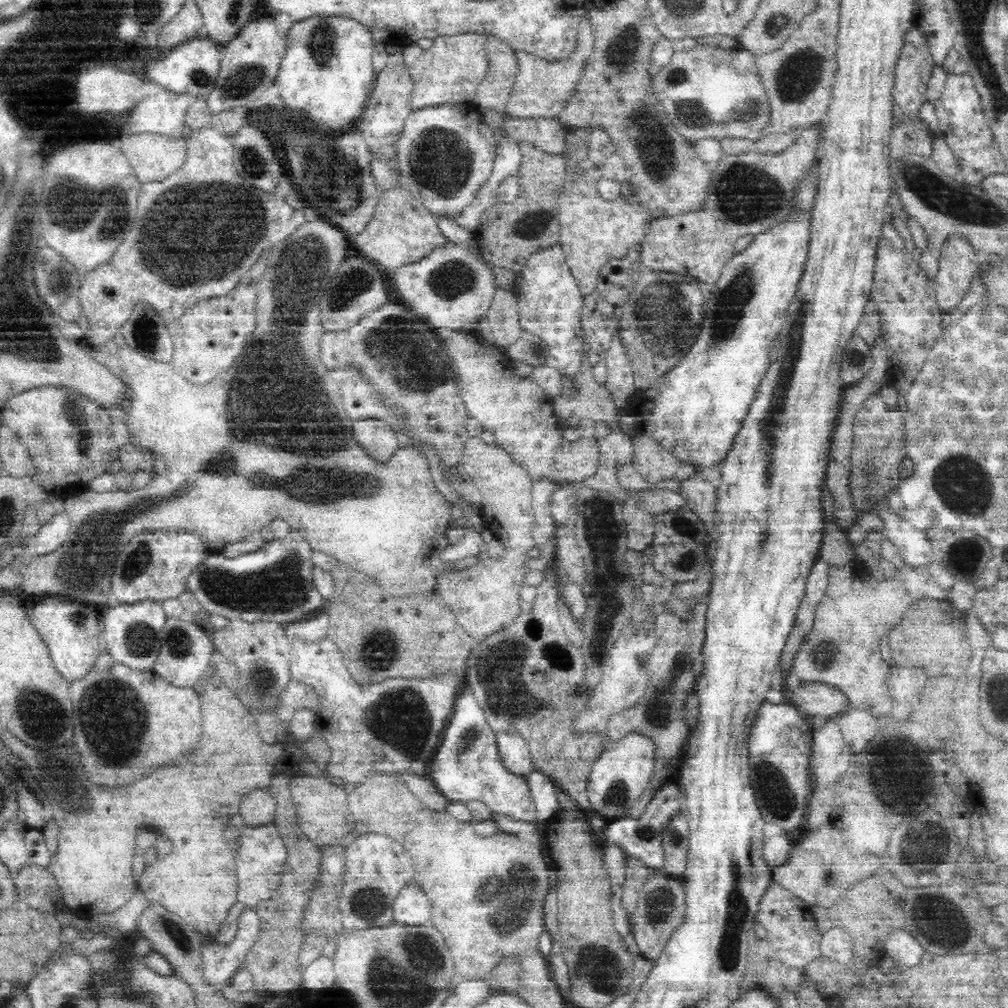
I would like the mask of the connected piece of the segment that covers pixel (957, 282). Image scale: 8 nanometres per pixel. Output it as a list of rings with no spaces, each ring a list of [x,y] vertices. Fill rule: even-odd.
[[[956,236],[945,240],[935,275],[936,306],[940,314],[950,313],[966,296],[972,274],[982,265],[982,257],[964,239]]]

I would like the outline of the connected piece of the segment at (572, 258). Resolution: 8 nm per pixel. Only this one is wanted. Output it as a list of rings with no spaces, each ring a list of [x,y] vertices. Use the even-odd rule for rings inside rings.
[[[590,176],[584,178],[584,182],[580,178],[571,193],[565,191],[564,186],[562,197],[560,243],[565,252],[565,261],[569,266],[570,274],[580,295],[588,297],[594,290],[596,274],[604,260],[608,260],[612,256],[620,258],[629,250],[641,246],[644,237],[650,230],[650,224],[652,224],[652,222],[648,222],[648,216],[652,216],[652,212],[644,206],[644,202],[628,202],[626,198],[622,198],[622,195],[620,195],[620,200],[614,200],[614,202],[604,199],[599,193],[596,181]],[[586,180],[592,180],[592,182],[586,182]]]

